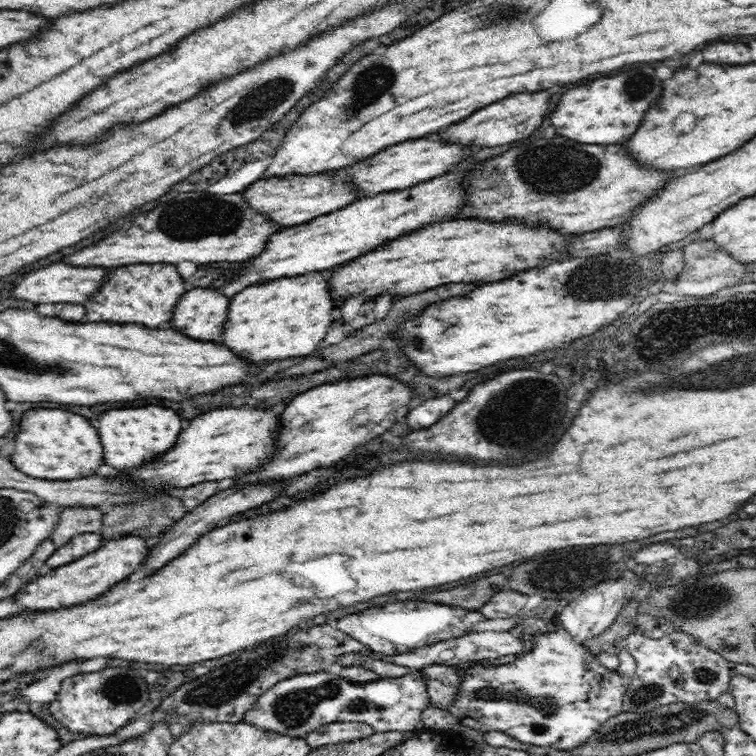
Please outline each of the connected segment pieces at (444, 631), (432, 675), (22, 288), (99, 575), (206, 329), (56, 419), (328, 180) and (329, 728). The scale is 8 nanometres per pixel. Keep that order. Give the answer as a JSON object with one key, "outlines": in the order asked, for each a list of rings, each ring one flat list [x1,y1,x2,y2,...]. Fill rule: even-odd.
{"outlines":[[[406,600,406,602,386,604,384,608,368,608,368,610,358,612,358,614,344,616,335,622,335,627,361,642,368,651,393,655,402,654,413,648,420,648,420,646,427,647,448,639,460,638,472,633,472,627,484,620,486,618,479,610,470,611,462,606]],[[429,664,423,668,423,675,428,678,426,687,431,706,449,710,462,684,461,668]],[[50,264,40,270,28,272,22,282,18,282,12,288,12,294,20,300,32,300,36,304,48,304,48,302,72,302,72,304,84,304,94,292,100,290,102,282,106,280,110,270,104,268,78,268,70,264]],[[124,536,118,540,109,540,100,549,74,560,62,568,51,569,46,576,39,576,38,580,28,582,20,592,16,593,16,600,24,606,26,612,46,612,56,608,70,608,76,604,86,604,108,592,114,584,124,580,130,572,134,572,144,560,148,560,150,550,146,539,141,536]],[[194,288,178,300,170,324,194,340,210,340,222,344,228,306,230,298,226,298,222,292,214,288]],[[28,410,22,416,20,432,16,434,16,448,12,452,12,464,32,478,48,480,72,480,90,476,102,464,100,436,90,422,64,410]],[[329,172,258,179,240,193,248,206,256,212,263,212,274,224,282,227,304,224,320,214,340,210,352,200,356,200,354,190,348,184,344,184,339,176]],[[330,722,330,724,320,726,314,732,308,733,305,739,313,749,323,744,367,738,374,733,376,733,374,728,365,722]]]}

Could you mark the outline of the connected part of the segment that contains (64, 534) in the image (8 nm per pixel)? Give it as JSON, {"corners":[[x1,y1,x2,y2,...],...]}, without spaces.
{"corners":[[66,508,60,514,60,524,56,526,51,539,56,549,70,542,73,536,87,532,101,532,103,514,98,508]]}

